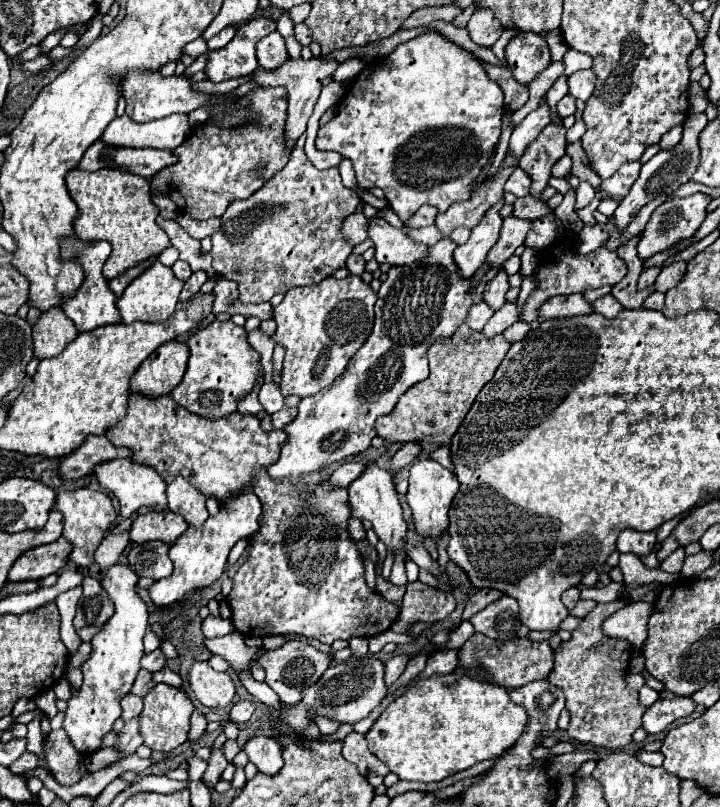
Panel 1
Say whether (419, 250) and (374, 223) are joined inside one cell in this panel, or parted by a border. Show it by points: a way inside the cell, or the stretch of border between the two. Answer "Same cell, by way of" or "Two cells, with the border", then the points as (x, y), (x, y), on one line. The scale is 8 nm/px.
Same cell, by way of (378, 232)

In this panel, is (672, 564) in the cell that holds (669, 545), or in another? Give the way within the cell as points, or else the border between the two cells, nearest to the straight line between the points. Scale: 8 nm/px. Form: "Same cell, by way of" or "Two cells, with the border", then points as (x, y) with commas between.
Two cells, with the border (661, 563), (669, 555), (671, 555), (678, 547), (680, 547)

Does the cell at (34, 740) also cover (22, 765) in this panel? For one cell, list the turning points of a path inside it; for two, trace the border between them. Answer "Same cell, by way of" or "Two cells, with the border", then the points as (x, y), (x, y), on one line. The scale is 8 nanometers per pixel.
Two cells, with the border (26, 751), (34, 752), (35, 754), (37, 754), (37, 756), (39, 756), (39, 767)

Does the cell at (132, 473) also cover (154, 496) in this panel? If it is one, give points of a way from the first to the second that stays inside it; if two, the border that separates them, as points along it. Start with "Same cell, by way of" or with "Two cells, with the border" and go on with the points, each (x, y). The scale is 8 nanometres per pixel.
Same cell, by way of (139, 486)

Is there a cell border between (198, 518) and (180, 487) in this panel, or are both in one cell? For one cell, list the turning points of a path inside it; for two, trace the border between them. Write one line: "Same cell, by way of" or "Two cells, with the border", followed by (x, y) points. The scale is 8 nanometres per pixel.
Same cell, by way of (196, 506)

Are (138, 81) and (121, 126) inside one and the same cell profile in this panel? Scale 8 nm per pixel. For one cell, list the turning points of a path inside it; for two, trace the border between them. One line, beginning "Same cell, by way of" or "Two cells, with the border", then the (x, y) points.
Two cells, with the border (125, 115), (138, 123), (149, 123), (176, 113), (188, 115)

